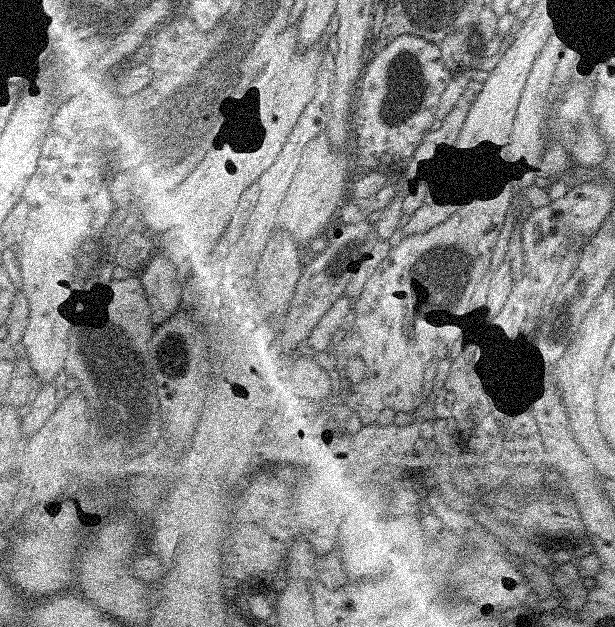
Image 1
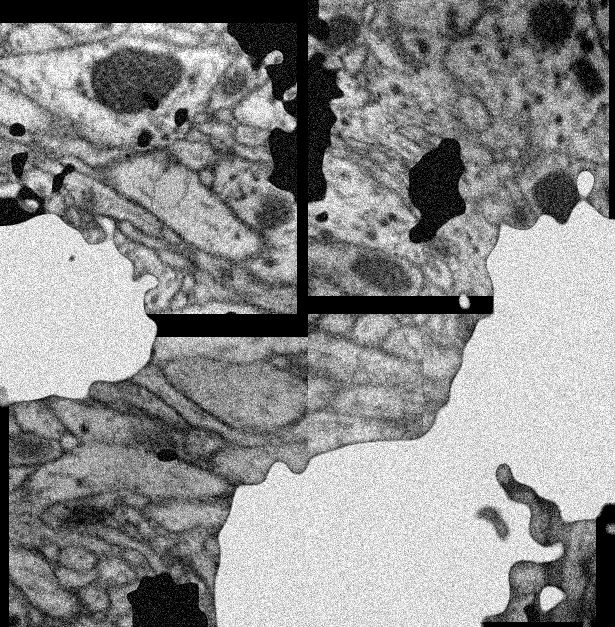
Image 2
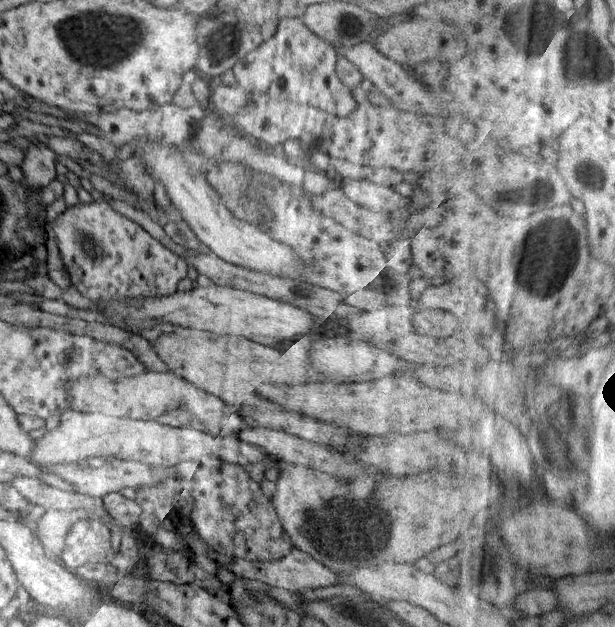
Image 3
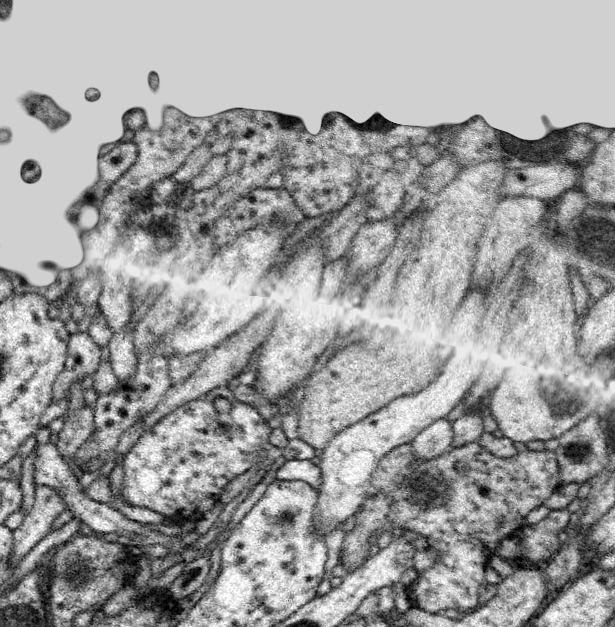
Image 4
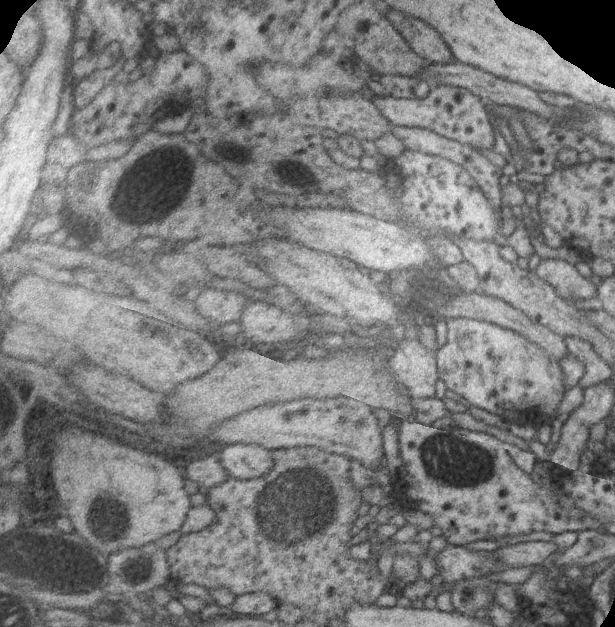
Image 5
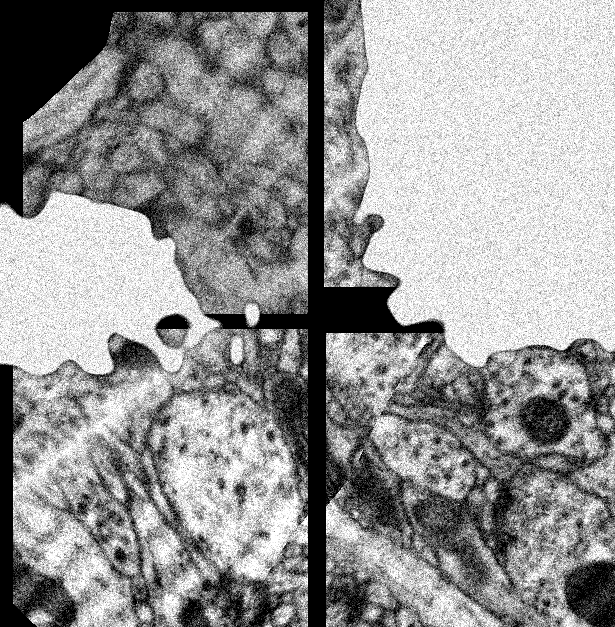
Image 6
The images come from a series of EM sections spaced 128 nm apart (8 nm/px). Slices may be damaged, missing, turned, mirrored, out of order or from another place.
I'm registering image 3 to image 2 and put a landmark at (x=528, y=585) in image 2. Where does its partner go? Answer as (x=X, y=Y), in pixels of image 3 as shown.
(x=553, y=605)

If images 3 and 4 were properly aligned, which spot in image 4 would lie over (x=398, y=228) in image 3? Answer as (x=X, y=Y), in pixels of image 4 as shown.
(x=255, y=164)

